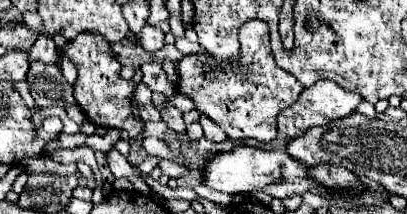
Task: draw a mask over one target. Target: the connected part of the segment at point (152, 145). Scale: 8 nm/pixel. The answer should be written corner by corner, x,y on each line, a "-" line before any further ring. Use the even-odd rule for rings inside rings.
153,136
144,137
143,146
150,155
159,156
163,159
170,159
182,165
187,164
186,158
171,152
167,143
162,139
156,139

